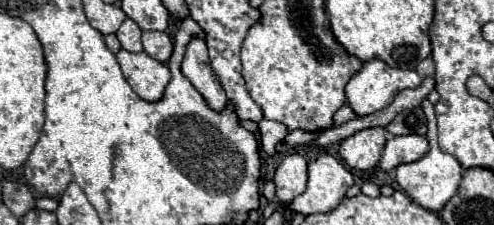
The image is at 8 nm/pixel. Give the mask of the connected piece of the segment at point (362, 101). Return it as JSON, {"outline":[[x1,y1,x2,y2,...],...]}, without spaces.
{"outline":[[381,59,363,63,363,69,347,83,347,101,357,115,385,109,399,91,415,89,423,81,413,69,393,69]]}

